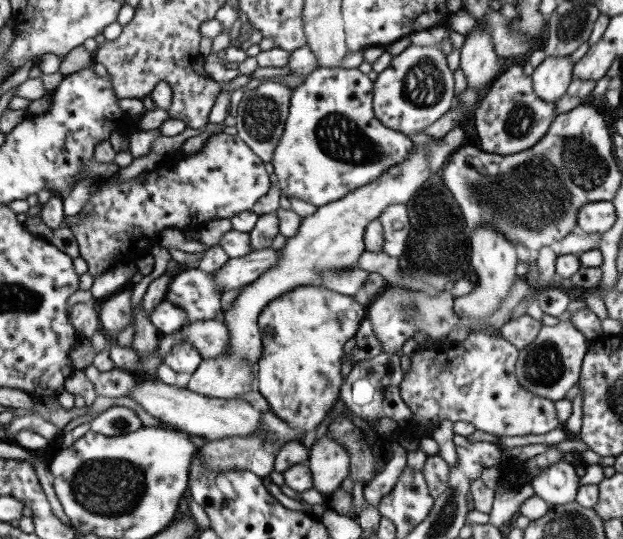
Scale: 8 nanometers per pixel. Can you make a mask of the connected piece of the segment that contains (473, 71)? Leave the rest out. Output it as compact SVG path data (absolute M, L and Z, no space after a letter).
M479 25L472 29L464 35L458 67L463 72L466 88L477 91L490 85L498 75L500 64L490 34Z

